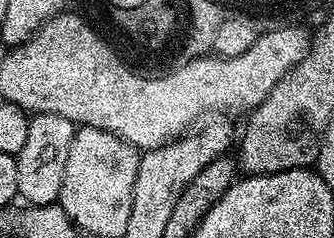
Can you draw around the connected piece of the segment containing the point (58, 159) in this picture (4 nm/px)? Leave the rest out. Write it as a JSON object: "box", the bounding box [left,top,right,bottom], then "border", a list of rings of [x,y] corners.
{"box":[19,114,75,206],"border":[[[33,114],[27,128],[27,141],[19,148],[19,198],[30,206],[52,206],[61,197],[63,188],[63,168],[67,166],[67,152],[71,150],[71,140],[75,124],[67,116],[54,114]]]}

